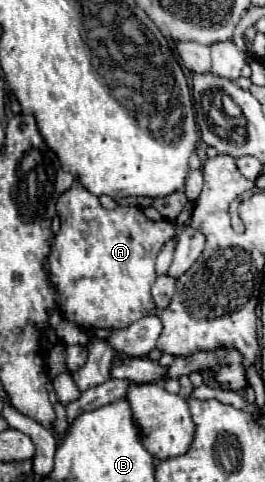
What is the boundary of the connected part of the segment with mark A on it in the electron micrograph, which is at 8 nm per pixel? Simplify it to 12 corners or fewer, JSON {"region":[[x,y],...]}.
{"region":[[58,200],[48,266],[84,330],[156,314],[154,262],[176,224]]}

